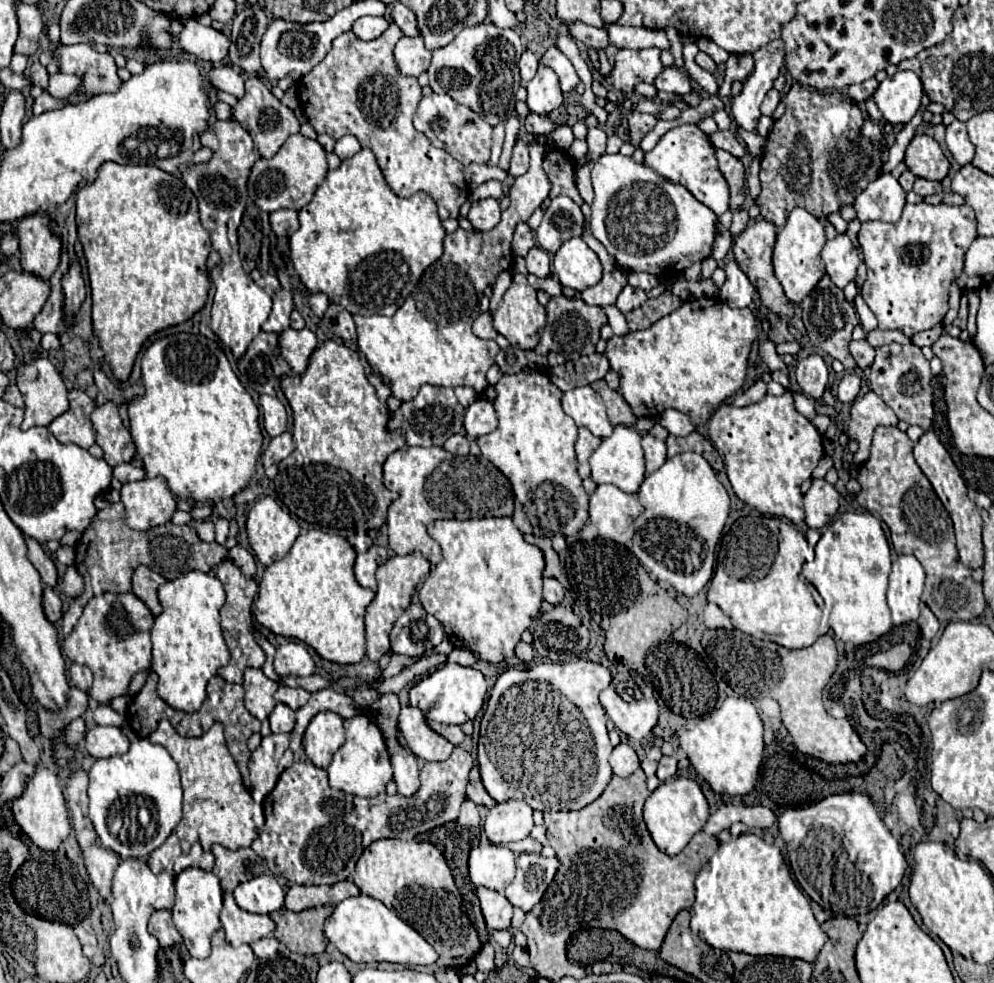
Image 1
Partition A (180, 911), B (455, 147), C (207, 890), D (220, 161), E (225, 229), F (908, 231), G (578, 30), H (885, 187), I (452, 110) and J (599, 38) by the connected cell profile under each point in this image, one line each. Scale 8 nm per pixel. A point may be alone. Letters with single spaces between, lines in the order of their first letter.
A C
B I
D E
F
G J
H

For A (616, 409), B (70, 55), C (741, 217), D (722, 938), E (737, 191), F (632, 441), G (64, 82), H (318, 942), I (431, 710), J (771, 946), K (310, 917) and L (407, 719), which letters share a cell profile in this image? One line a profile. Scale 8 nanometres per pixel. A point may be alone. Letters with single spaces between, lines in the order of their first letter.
A
B
C
D J
E
F
G
H K
I
L

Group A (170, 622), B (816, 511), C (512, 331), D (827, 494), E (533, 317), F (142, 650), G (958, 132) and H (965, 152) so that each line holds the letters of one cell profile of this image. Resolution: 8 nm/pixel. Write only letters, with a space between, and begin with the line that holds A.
A
B D
C E
F
G H

